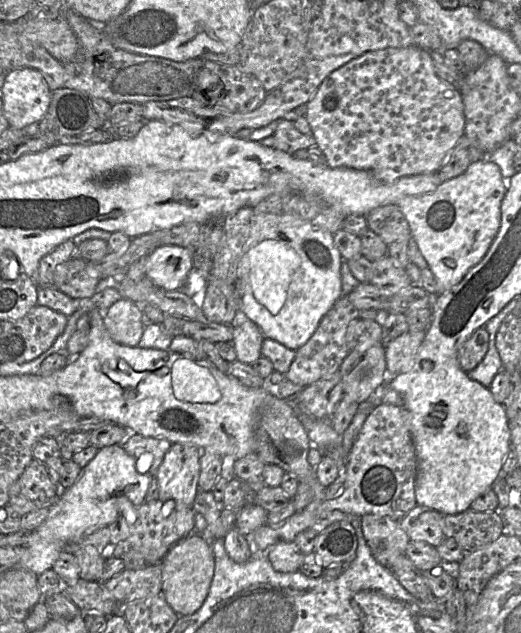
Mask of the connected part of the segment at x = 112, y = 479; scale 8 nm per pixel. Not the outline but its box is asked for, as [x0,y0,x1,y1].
[19,444,153,576]

